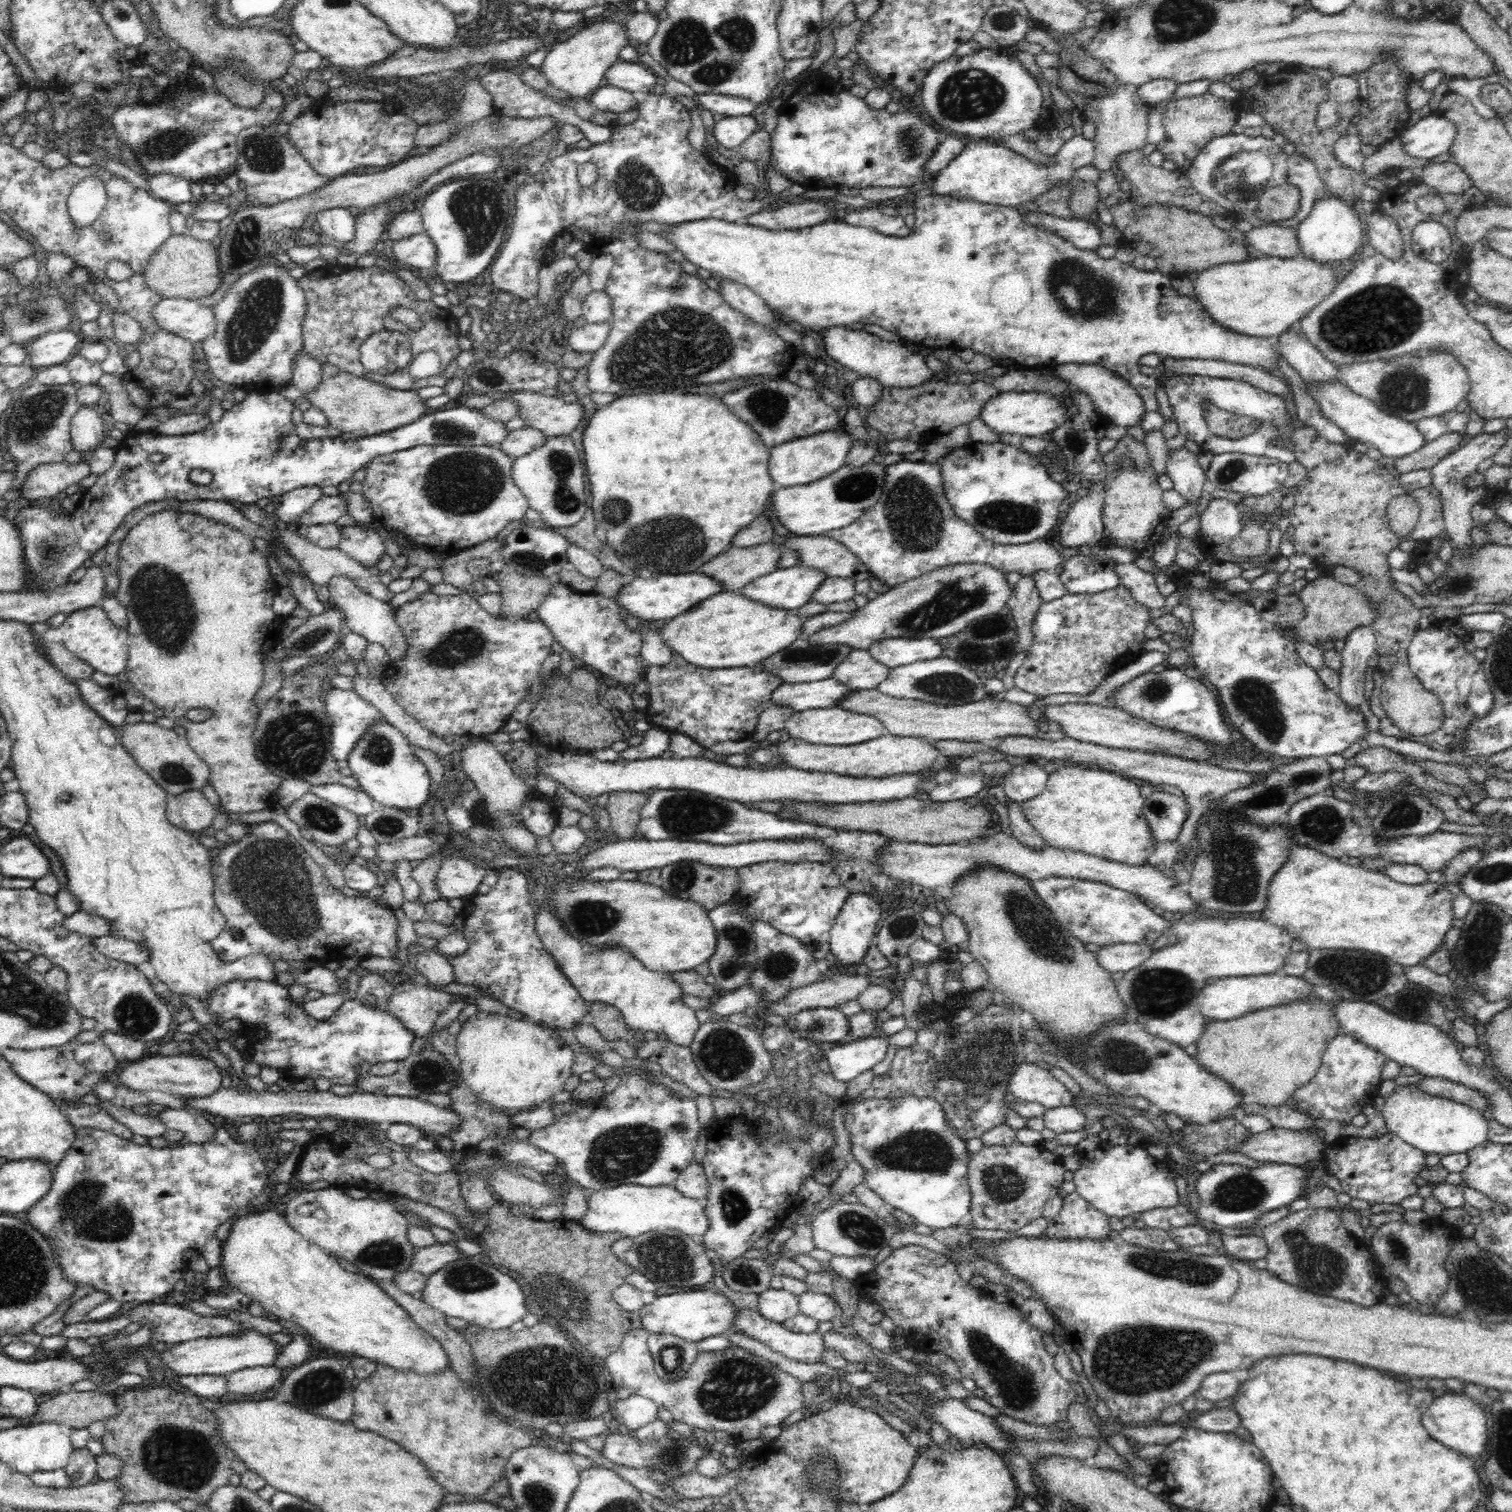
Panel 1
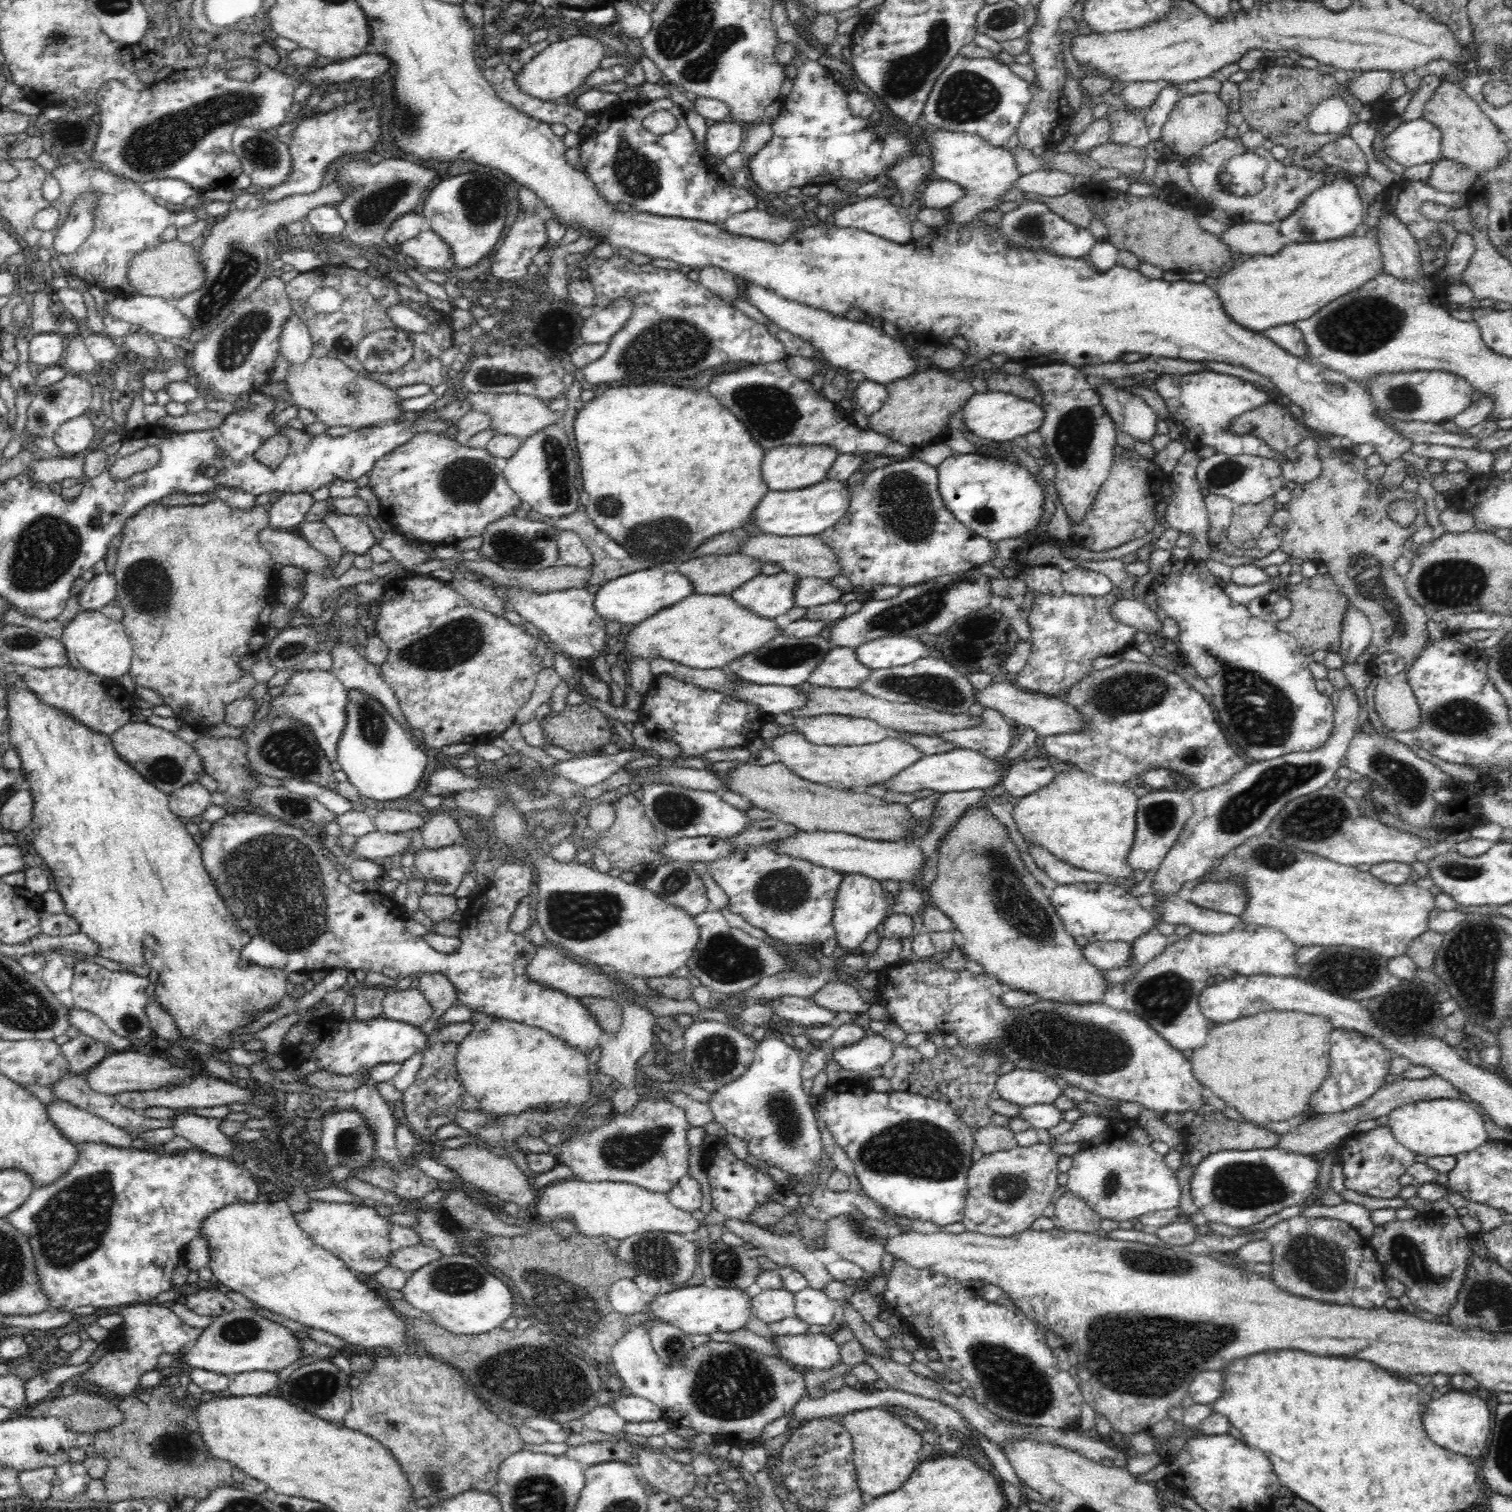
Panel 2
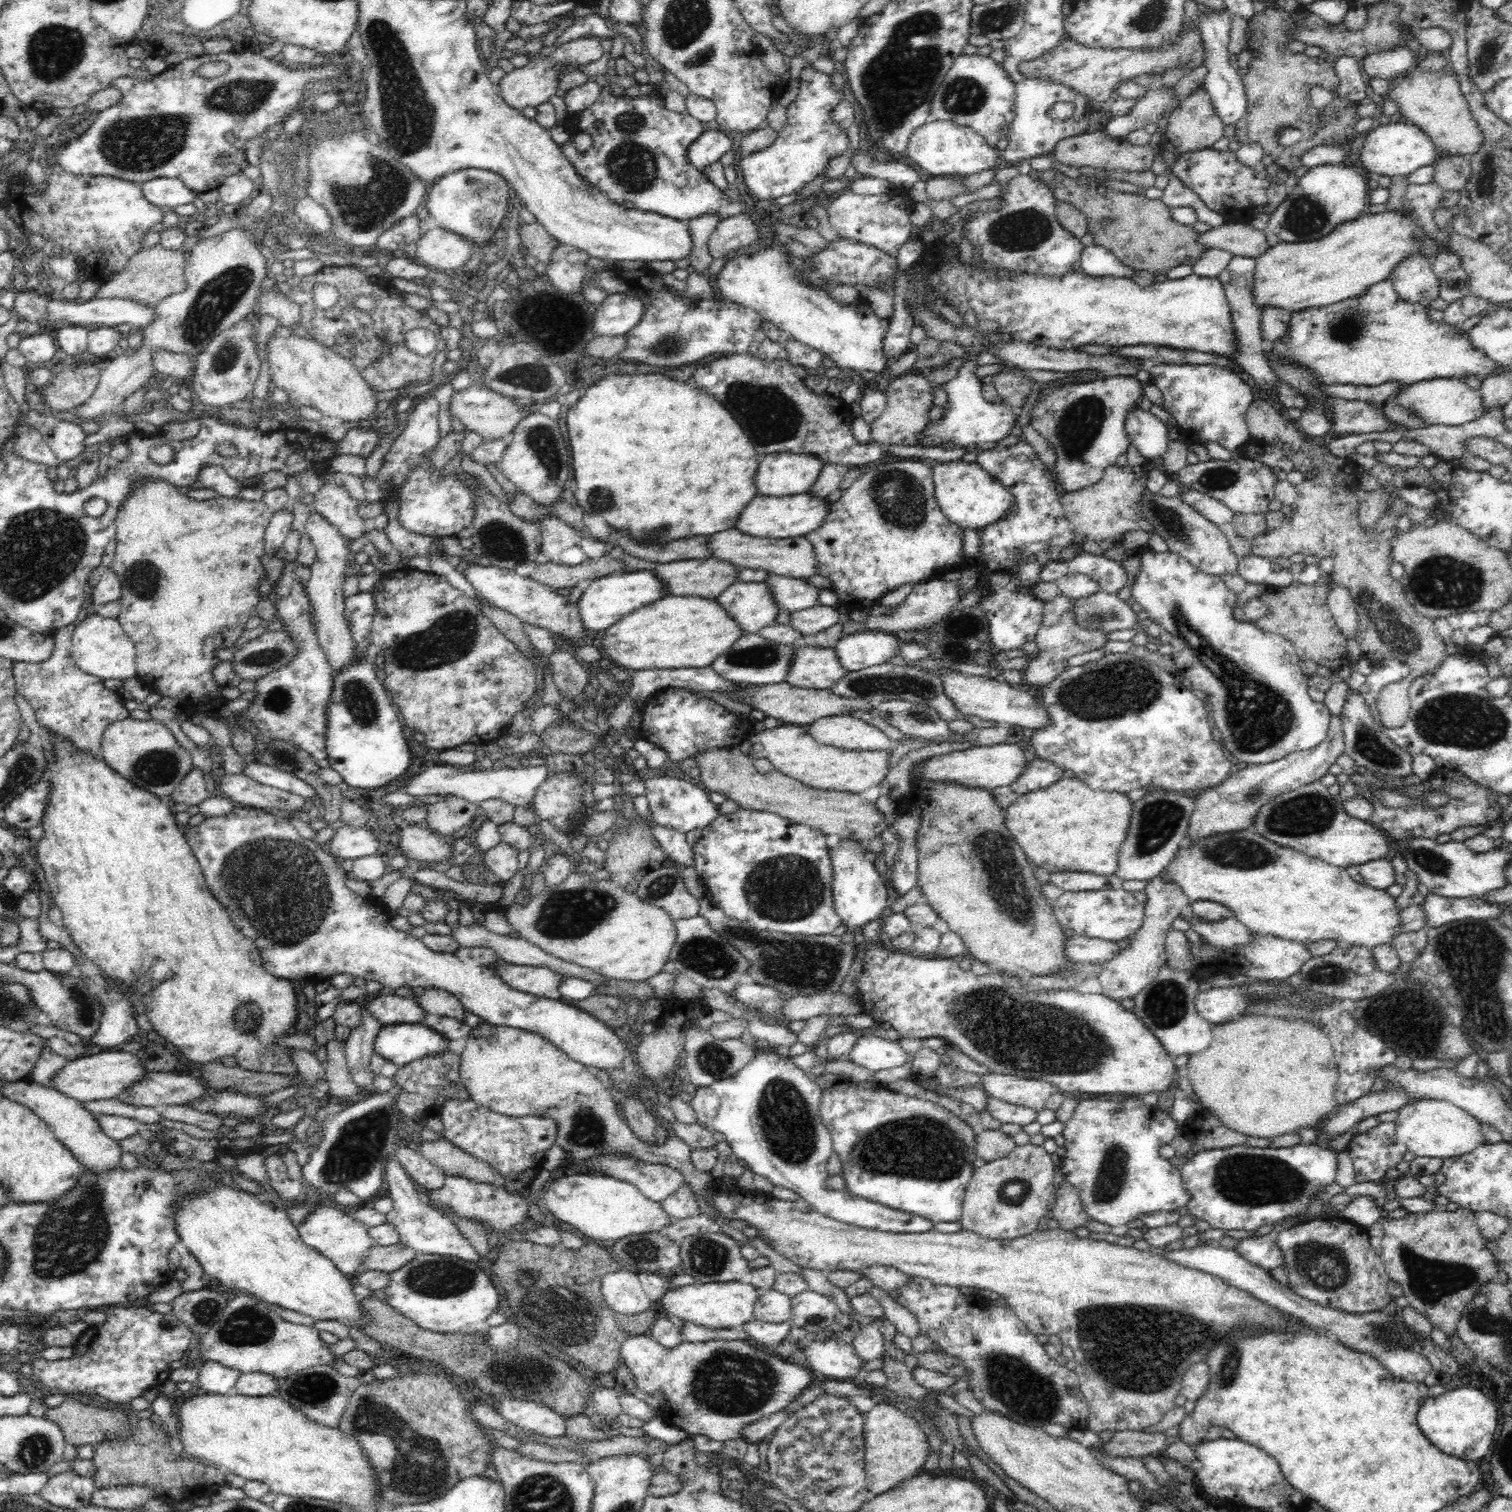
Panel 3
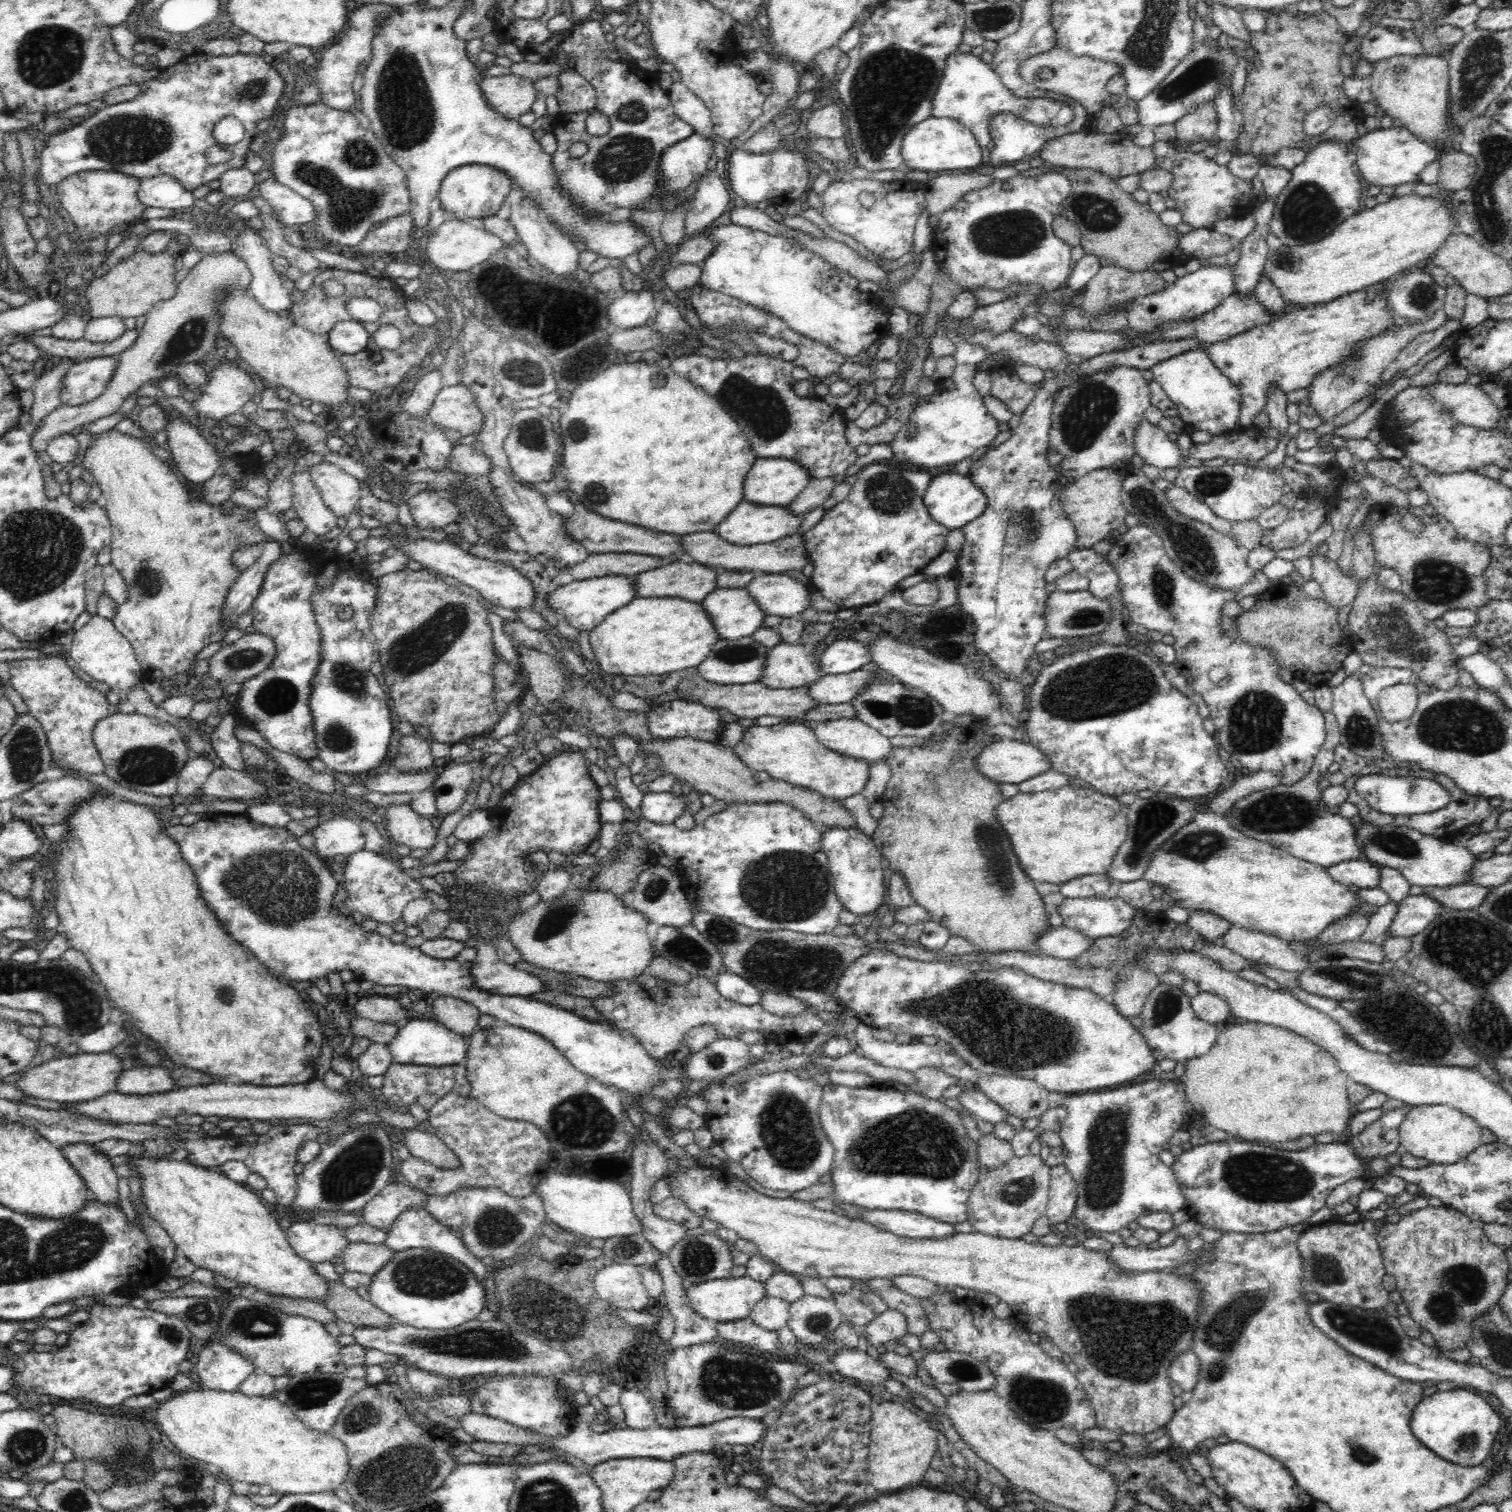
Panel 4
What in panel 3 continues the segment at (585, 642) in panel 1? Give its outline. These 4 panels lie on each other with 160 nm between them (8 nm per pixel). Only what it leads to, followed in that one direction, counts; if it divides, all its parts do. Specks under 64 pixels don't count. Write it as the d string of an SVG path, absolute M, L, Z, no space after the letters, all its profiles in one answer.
M475 562L465 563L459 568L466 580L477 590L480 597L494 606L518 616L522 622L549 630L553 637L564 636L570 640L570 647L584 639L587 628L582 624L576 603L567 604L567 597L557 593L551 586L530 577L522 577L514 569L499 566L483 566Z

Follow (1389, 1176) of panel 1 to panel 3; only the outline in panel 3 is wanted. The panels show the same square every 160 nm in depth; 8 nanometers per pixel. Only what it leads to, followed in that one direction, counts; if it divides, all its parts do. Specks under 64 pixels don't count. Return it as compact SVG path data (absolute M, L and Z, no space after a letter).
M1382 1122L1366 1133L1354 1135L1346 1152L1353 1161L1358 1183L1371 1181L1389 1186L1386 1172L1396 1168L1408 1149L1397 1143L1395 1122Z

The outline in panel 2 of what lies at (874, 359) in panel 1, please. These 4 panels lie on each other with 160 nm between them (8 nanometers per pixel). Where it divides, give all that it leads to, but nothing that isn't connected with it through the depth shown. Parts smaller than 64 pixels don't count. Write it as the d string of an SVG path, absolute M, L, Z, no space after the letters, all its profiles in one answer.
M740 282L740 287L746 301L783 331L788 331L809 342L816 350L820 350L829 366L850 372L862 372L866 379L880 384L906 378L916 370L916 361L908 353L907 344L886 334L882 327L874 327L863 320L854 321L834 316L801 302L782 299L778 293L760 287L754 282Z

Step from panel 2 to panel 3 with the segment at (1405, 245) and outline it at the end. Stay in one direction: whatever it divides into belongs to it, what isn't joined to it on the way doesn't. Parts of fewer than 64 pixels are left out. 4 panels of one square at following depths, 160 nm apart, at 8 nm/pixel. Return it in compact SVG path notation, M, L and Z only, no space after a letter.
M1410 254L1394 268L1390 279L1398 297L1406 303L1418 303L1426 309L1439 298L1440 279L1434 274L1430 258Z

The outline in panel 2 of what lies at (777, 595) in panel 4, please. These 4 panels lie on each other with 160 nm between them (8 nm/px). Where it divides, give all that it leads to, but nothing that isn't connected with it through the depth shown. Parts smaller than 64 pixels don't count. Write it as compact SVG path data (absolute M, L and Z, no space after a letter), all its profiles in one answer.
M800 577L793 586L794 606L800 608L836 602L843 594L829 579Z

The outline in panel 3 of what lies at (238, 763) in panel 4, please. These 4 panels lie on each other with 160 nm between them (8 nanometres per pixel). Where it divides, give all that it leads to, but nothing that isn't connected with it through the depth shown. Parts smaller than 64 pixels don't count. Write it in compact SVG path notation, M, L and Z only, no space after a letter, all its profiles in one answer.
M256 761L247 763L244 766L243 776L248 776L258 783L302 796L304 799L314 799L318 796L316 790L304 780L300 780L293 774L288 774L288 772L284 772L274 766L260 764Z

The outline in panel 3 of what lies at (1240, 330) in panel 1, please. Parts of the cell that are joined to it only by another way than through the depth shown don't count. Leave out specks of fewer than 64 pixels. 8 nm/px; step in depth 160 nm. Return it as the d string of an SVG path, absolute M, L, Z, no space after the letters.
M1392 210L1379 214L1360 216L1352 222L1338 226L1334 232L1311 242L1288 243L1282 242L1270 247L1256 259L1254 270L1254 299L1259 310L1266 306L1274 306L1286 310L1291 314L1306 310L1306 308L1322 308L1347 299L1352 299L1361 294L1373 284L1390 278L1392 271L1406 256L1422 253L1422 242L1428 237L1423 232L1423 227L1417 224L1408 210Z

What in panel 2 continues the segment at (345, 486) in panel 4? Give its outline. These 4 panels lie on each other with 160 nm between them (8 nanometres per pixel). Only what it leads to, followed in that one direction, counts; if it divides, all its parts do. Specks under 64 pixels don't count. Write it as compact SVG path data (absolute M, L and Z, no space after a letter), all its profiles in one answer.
M328 512L322 520L336 535L344 552L366 554L377 543L370 527L362 518L336 512Z

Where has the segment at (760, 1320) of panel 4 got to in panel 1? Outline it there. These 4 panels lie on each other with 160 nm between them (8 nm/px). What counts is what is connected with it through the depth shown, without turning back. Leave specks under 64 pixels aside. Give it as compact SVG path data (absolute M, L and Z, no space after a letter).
M772 1287L758 1294L759 1313L773 1323L783 1323L799 1313L799 1296Z

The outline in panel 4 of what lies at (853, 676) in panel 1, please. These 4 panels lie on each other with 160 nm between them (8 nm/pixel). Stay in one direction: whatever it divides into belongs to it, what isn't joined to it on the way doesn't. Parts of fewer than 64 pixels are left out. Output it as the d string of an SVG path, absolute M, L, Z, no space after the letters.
M781 643L766 654L766 668L760 684L768 688L810 688L824 675L820 660L809 645Z

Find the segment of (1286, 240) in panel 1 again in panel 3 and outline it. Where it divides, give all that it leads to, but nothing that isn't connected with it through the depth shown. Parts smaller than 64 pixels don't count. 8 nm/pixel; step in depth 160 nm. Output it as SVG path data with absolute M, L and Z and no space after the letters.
M1231 220L1219 228L1212 228L1198 236L1198 243L1206 249L1226 250L1233 256L1258 258L1269 250L1267 232L1255 230L1249 223Z

